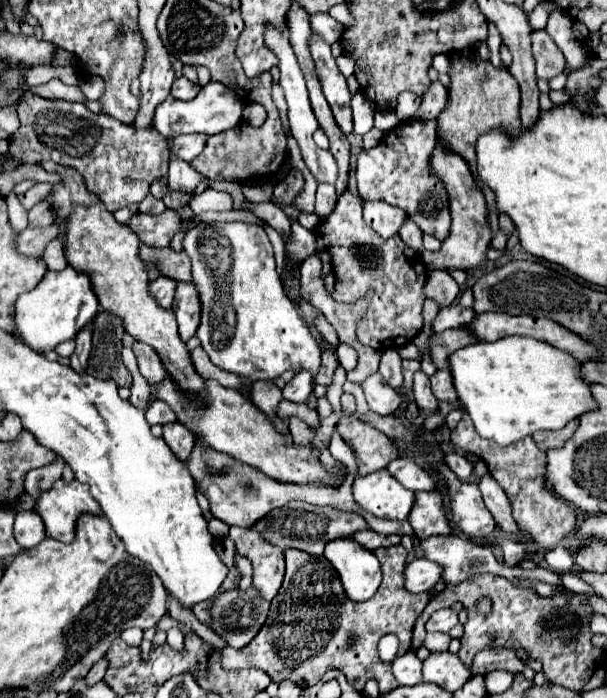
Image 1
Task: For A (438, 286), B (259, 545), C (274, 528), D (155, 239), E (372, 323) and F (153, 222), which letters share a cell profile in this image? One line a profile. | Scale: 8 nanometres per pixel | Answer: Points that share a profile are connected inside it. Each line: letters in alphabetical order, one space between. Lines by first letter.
A
B
C
D F
E

